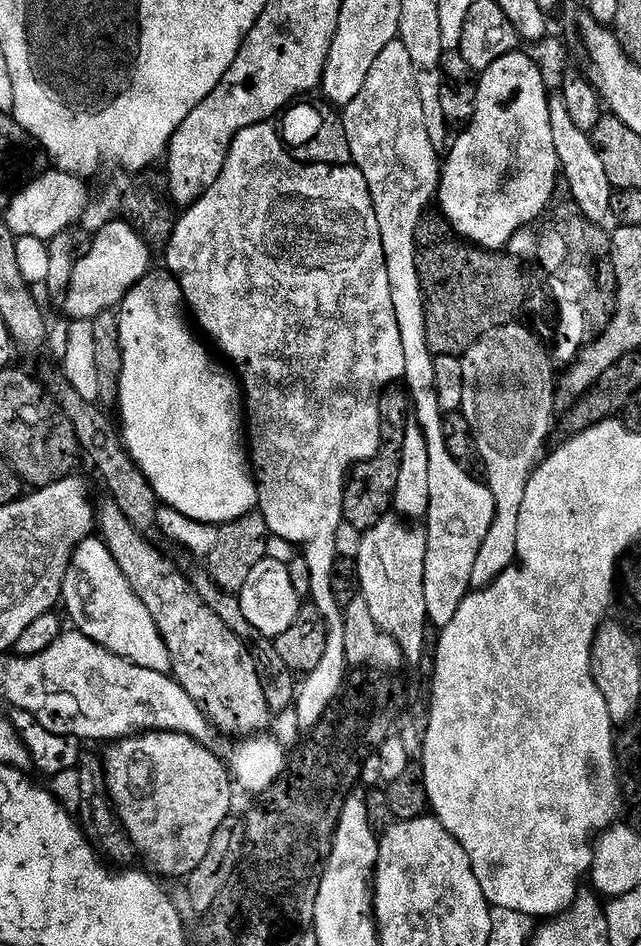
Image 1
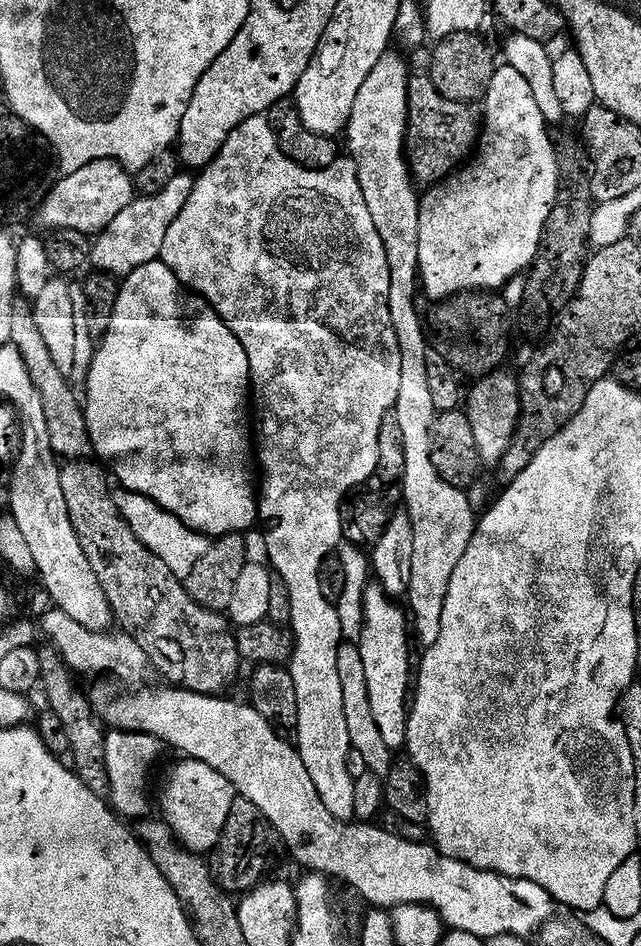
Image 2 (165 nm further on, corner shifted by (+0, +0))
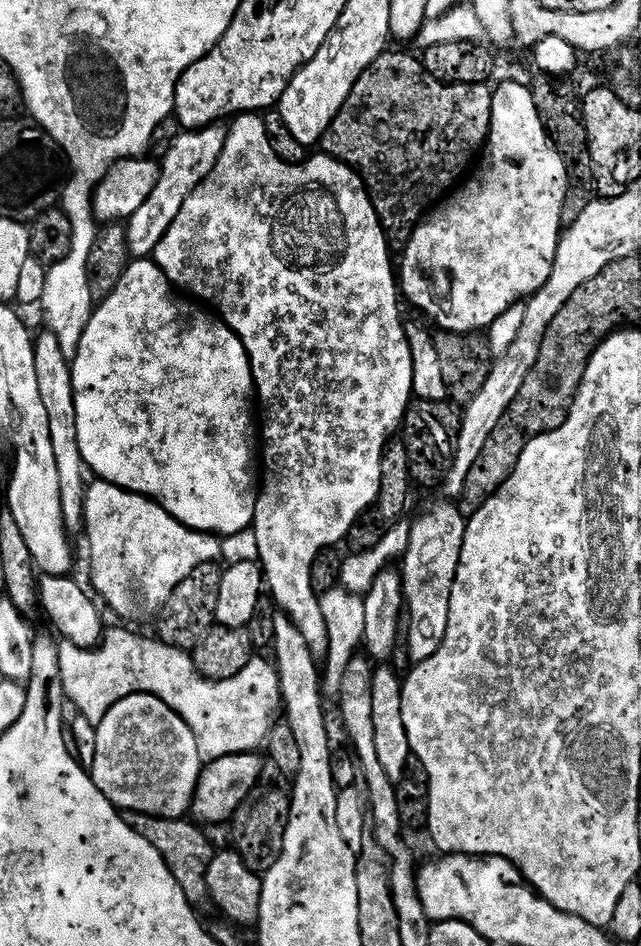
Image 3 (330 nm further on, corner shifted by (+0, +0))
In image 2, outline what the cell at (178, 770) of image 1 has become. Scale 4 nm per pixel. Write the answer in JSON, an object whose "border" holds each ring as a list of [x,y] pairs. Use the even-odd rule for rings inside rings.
{"border":[[[187,758],[181,761],[181,764],[173,766],[168,785],[164,788],[164,797],[160,800],[160,808],[164,811],[161,812],[162,818],[185,848],[208,854],[222,838],[226,818],[230,818],[230,806],[234,806],[238,793],[229,780],[214,770],[214,766]]]}

